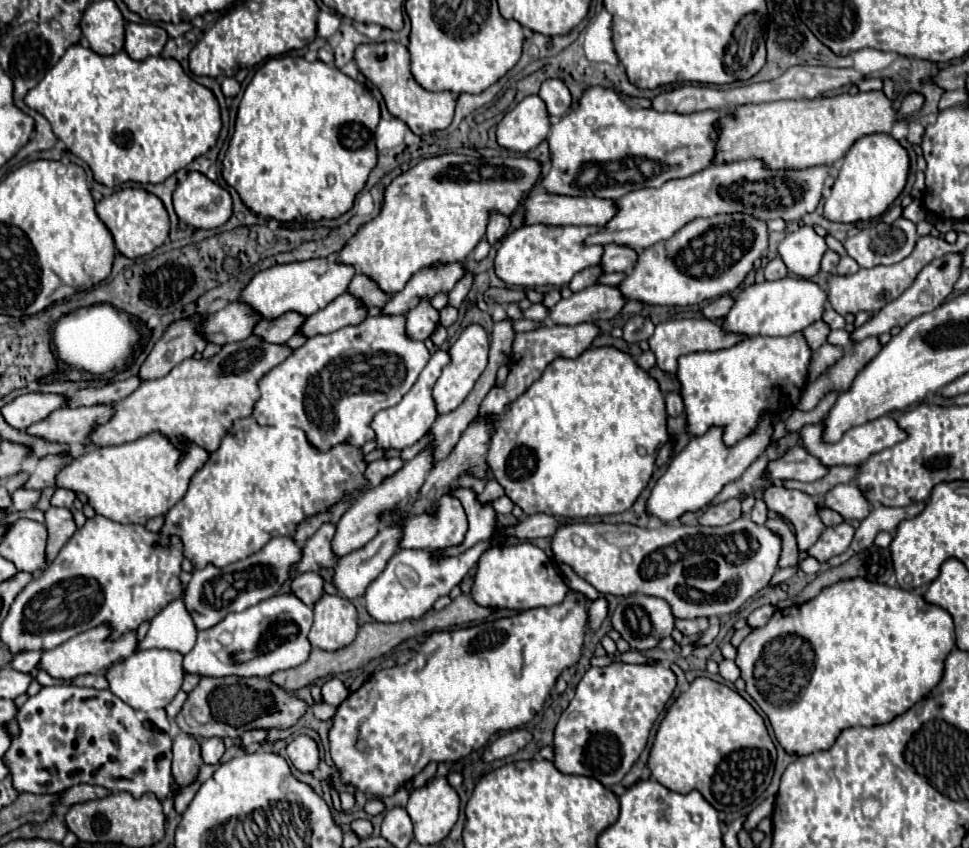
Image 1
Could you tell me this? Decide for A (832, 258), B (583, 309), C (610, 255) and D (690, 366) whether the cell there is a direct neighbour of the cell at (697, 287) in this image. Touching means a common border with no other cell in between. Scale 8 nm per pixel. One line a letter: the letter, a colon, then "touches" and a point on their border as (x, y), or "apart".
A: apart
B: touches (620, 293)
C: touches (634, 263)
D: apart

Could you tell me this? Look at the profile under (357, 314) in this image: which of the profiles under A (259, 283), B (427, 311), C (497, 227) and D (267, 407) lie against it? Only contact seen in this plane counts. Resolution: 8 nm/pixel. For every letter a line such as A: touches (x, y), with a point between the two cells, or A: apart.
A: touches (325, 305)
B: apart
C: apart
D: touches (337, 329)

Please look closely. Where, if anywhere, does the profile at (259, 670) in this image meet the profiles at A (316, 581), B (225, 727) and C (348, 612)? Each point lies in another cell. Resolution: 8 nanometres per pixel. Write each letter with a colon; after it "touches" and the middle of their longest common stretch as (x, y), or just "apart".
A: touches (300, 600)
B: touches (236, 675)
C: touches (310, 628)

